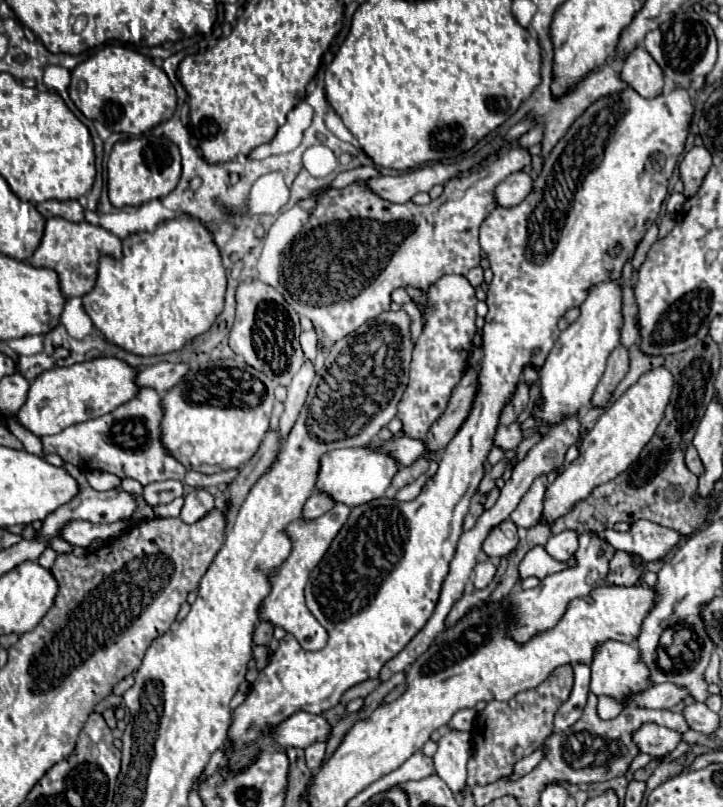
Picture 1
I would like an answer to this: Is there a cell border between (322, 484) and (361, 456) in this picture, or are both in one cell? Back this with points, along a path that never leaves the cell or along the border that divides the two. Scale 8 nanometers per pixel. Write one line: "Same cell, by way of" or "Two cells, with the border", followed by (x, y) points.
Same cell, by way of (344, 471)

